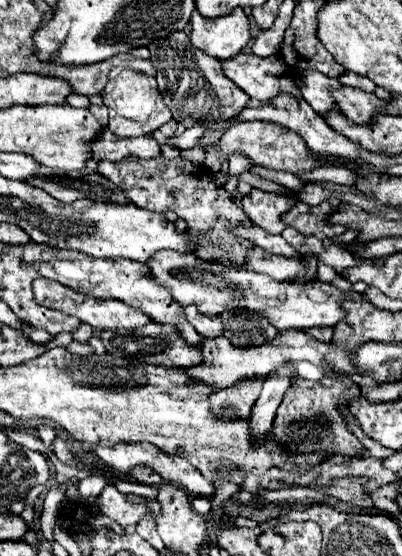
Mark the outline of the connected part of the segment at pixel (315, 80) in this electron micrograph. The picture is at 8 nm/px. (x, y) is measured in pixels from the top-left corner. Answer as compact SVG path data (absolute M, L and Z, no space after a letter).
M306 70L302 74L298 74L298 86L302 92L302 98L312 106L312 110L320 116L326 116L328 112L336 112L340 110L332 92L336 92L338 88L344 88L344 84L338 78L328 78L320 72L312 72Z

